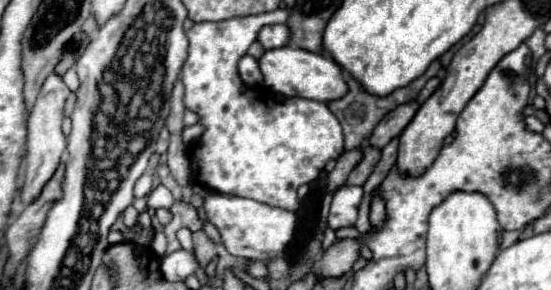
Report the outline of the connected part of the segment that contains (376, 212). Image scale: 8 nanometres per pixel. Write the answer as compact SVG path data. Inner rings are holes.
M372 198L372 206L370 206L370 224L372 224L372 226L380 226L384 220L386 220L384 200Z

